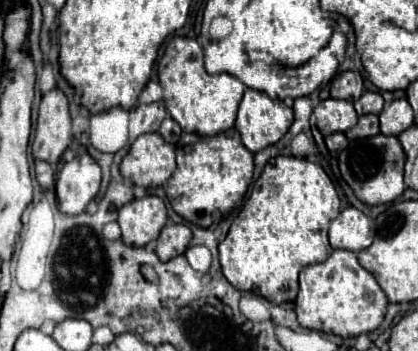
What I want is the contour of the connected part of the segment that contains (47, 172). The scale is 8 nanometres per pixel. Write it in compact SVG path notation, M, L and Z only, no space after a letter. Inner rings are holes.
M36 161L34 171L36 171L36 181L40 183L40 187L46 191L52 191L54 189L54 169L44 161Z

